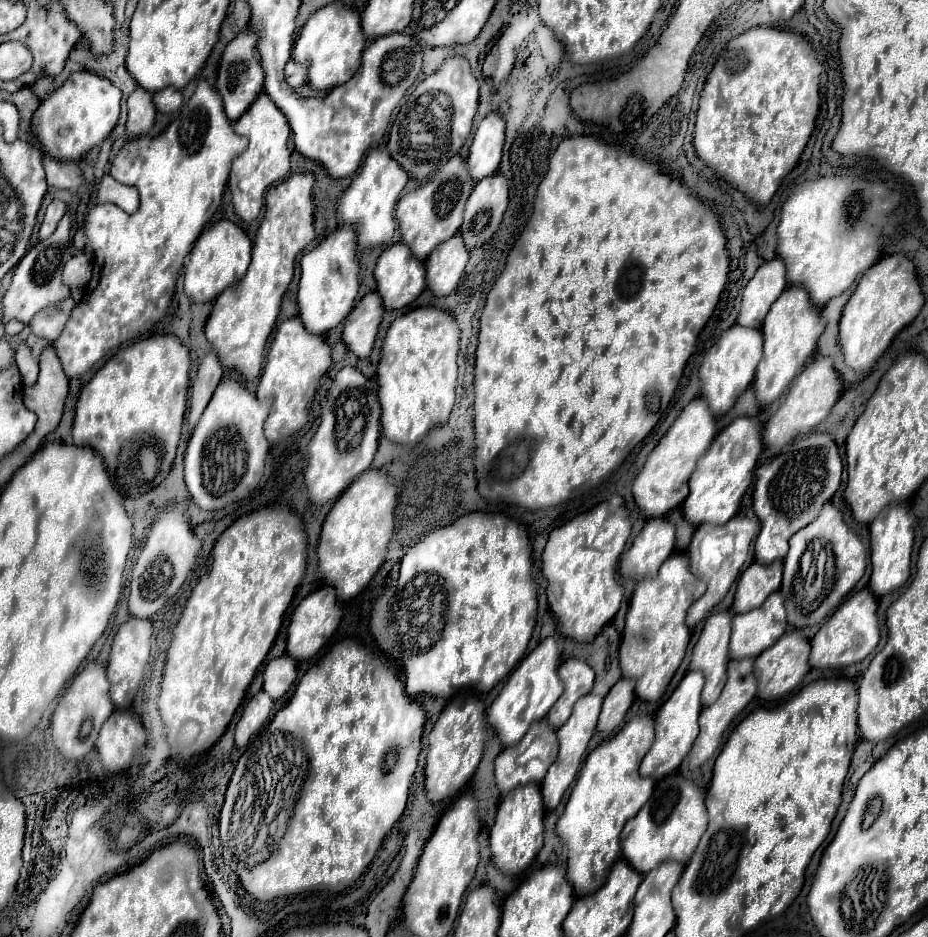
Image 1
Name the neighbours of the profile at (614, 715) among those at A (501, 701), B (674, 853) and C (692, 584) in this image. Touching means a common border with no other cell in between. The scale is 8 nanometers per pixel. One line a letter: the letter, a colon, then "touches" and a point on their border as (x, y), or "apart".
A: apart
B: apart
C: touches (634, 684)

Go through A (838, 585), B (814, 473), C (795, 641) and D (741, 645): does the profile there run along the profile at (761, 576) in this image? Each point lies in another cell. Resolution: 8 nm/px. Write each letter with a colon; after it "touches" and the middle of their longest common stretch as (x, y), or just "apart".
A: touches (782, 575)
B: touches (768, 563)
C: apart
D: touches (758, 606)

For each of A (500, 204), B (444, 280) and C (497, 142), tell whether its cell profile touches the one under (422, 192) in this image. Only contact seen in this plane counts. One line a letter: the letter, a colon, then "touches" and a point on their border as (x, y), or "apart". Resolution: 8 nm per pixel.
A: touches (464, 207)
B: touches (440, 244)
C: touches (467, 170)

